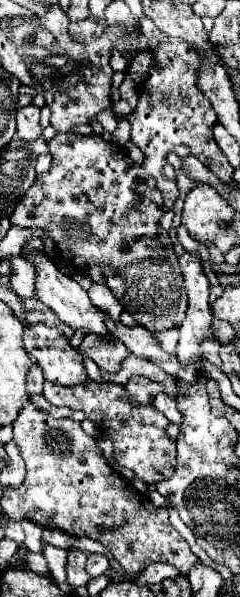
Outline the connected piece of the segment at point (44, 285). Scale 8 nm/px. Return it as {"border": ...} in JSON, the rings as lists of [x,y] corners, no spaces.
{"border":[[[21,249],[21,257],[25,257],[29,263],[33,263],[35,267],[35,291],[37,291],[37,299],[47,305],[63,323],[67,323],[73,329],[89,329],[91,333],[107,333],[105,323],[103,323],[103,311],[99,311],[95,305],[91,305],[91,299],[87,297],[87,291],[73,281],[71,277],[63,275],[59,271],[59,267],[43,253],[37,249]]]}

